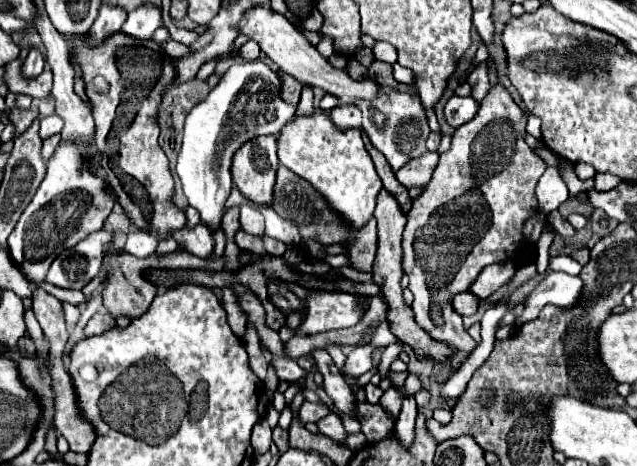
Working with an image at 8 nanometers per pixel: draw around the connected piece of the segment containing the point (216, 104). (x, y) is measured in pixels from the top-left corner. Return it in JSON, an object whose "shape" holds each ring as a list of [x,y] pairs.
{"shape":[[[261,59],[235,63],[221,77],[217,87],[205,101],[195,105],[185,119],[183,147],[177,159],[177,175],[183,183],[183,193],[191,207],[199,211],[199,223],[211,233],[221,229],[225,201],[231,193],[231,159],[235,151],[259,135],[275,135],[283,123],[291,121],[297,107],[287,105],[279,97],[281,81]]]}

